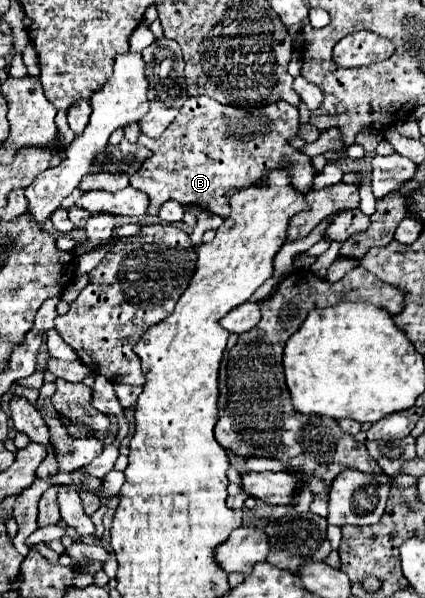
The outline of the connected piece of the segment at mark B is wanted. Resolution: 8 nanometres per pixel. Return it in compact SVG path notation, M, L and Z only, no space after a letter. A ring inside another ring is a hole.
M191 96L159 138L139 136L137 144L147 146L153 156L131 176L131 186L149 196L151 214L157 214L163 202L177 200L183 206L199 206L221 218L229 216L227 192L231 188L239 192L247 186L265 182L269 168L287 170L291 186L307 194L313 190L315 168L307 154L289 144L297 132L299 112L285 101L243 110L237 106L223 106L209 96ZM283 162L289 164L281 166Z

